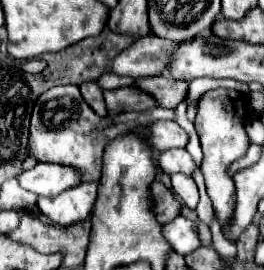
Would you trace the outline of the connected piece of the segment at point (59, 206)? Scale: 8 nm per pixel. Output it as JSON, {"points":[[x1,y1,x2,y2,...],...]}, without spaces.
{"points":[[82,181,80,185,62,191,56,197,40,197,38,209,58,225,68,225,90,217,98,195,96,181]]}

